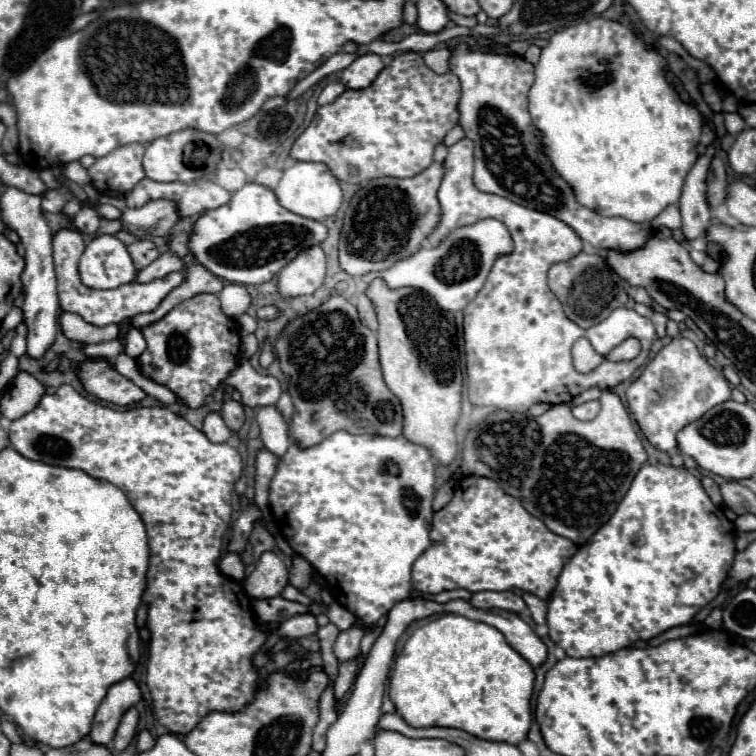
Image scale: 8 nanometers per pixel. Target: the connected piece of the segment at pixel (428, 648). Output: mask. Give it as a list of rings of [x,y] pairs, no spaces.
[[[442,614],[417,627],[395,659],[389,697],[411,727],[455,727],[479,739],[519,745],[531,727],[533,667],[491,625]]]

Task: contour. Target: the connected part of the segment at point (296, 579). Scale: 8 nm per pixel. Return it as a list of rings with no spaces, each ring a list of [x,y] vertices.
[[[299,555],[293,559],[293,569],[289,571],[289,583],[299,591],[303,591],[311,583],[311,565]]]

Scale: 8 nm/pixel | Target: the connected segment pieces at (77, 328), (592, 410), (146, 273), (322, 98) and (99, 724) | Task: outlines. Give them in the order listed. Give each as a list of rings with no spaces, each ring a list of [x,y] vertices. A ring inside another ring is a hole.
[[[65,311],[61,313],[61,329],[65,337],[81,341],[81,343],[105,343],[105,341],[117,339],[119,335],[119,327],[113,323],[105,327],[95,327],[83,321],[79,315],[65,313]]]
[[[587,401],[583,405],[571,407],[571,413],[573,413],[573,417],[577,417],[581,421],[589,421],[599,413],[599,401]]]
[[[165,253],[161,257],[157,257],[151,265],[147,265],[145,269],[139,271],[139,277],[135,279],[137,283],[151,283],[153,279],[161,279],[171,271],[179,271],[181,269],[181,261],[173,255],[173,253]]]
[[[333,81],[333,83],[329,83],[329,85],[321,91],[317,103],[319,103],[319,105],[327,105],[327,103],[335,101],[343,91],[345,91],[345,85],[343,85],[341,81]]]
[[[125,679],[121,683],[115,683],[113,687],[109,687],[109,691],[93,719],[93,727],[89,733],[91,741],[95,741],[95,745],[109,745],[115,735],[121,715],[129,707],[133,707],[139,699],[141,699],[141,691],[133,679]]]

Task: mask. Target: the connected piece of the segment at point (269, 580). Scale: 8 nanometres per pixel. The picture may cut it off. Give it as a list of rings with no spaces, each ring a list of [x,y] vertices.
[[[272,551],[261,555],[255,571],[245,579],[245,589],[253,599],[277,597],[285,585],[287,585],[287,567]]]

